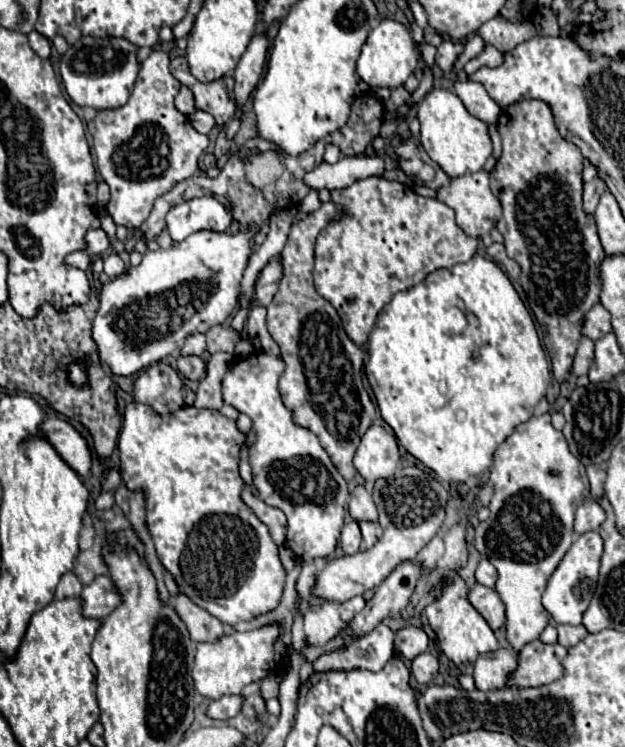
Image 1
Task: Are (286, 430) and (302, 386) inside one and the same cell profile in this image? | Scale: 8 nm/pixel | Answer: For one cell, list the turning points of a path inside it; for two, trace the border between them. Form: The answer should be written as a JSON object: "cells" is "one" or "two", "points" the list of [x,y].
{"cells":"two","points":[[280,357],[285,365],[284,374],[279,380],[280,395],[284,405],[292,412],[294,423],[315,433],[322,447]]}

